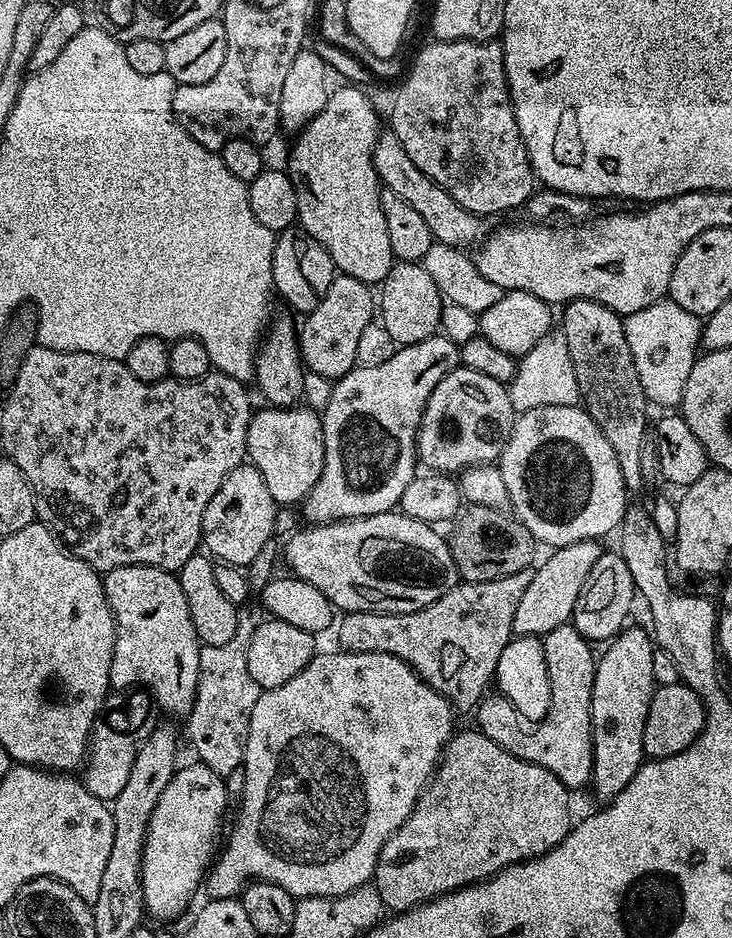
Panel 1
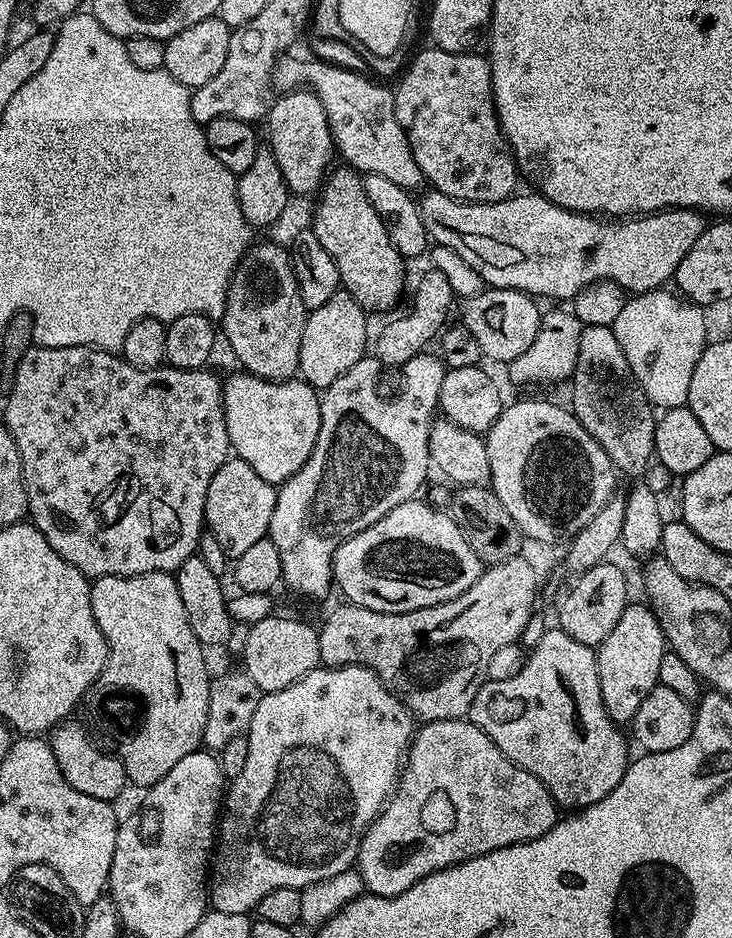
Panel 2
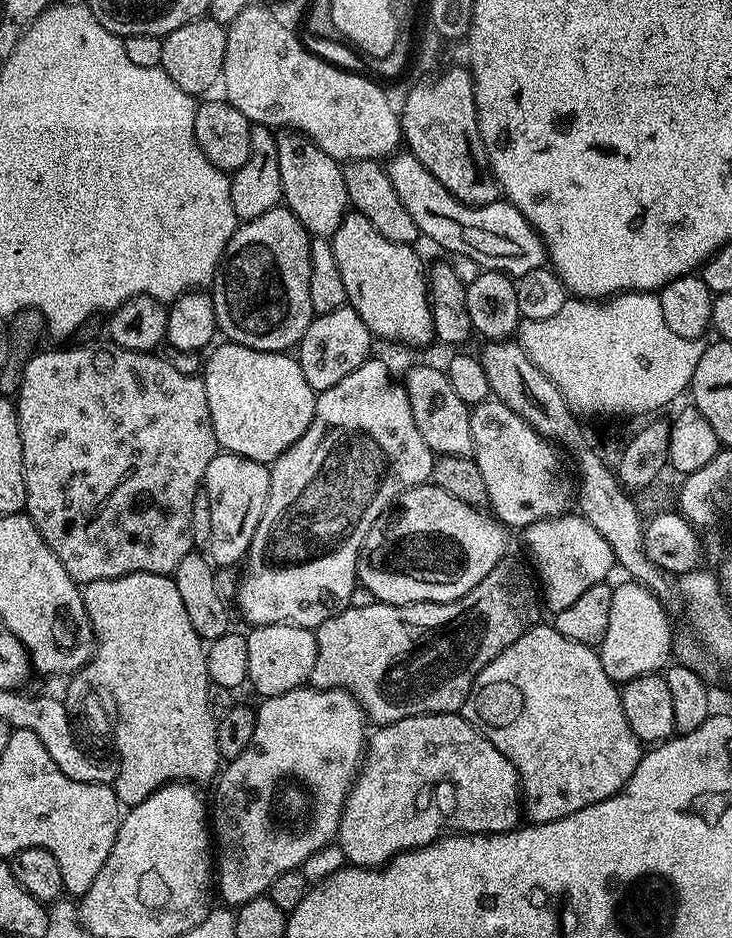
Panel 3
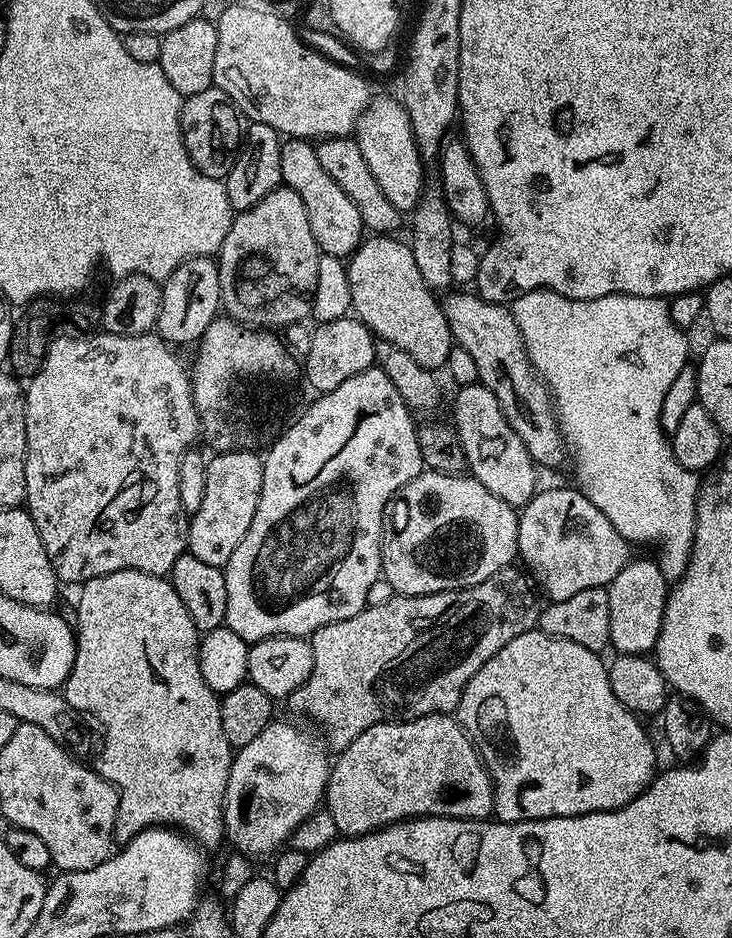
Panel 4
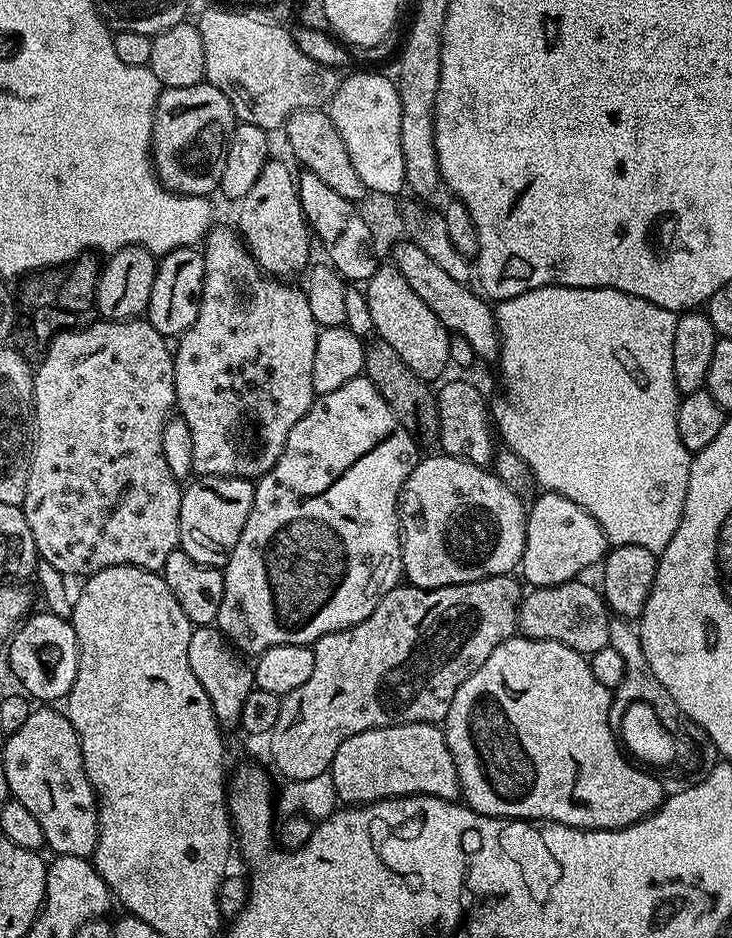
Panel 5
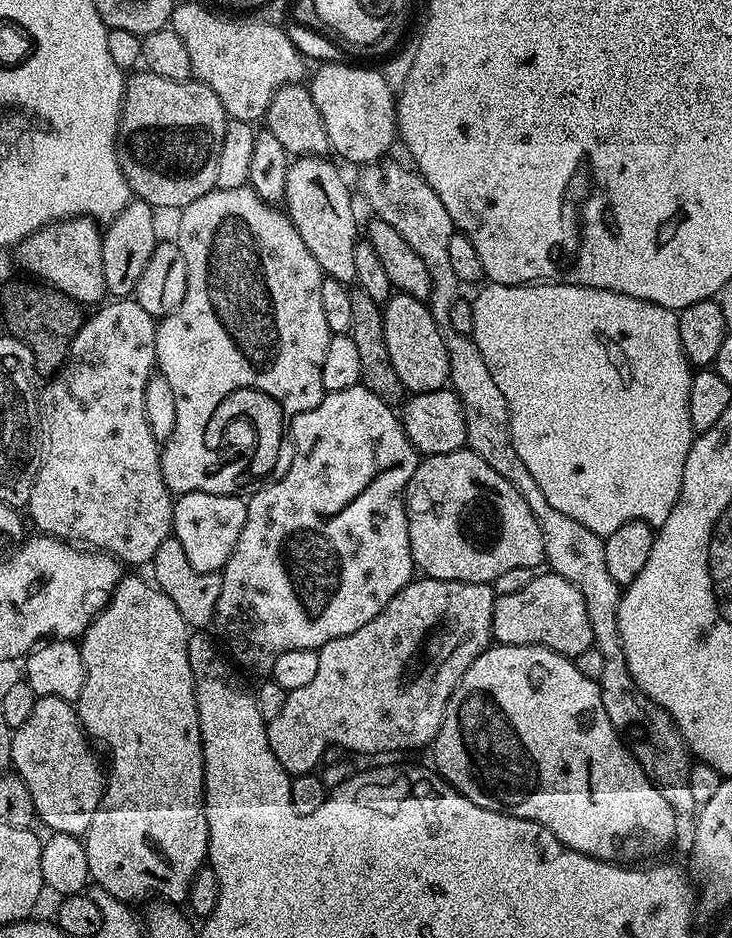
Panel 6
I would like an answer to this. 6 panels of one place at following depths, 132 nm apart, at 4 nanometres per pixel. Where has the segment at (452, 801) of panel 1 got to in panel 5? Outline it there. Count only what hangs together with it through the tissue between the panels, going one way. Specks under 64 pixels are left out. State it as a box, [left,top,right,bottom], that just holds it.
[330,724,461,806]

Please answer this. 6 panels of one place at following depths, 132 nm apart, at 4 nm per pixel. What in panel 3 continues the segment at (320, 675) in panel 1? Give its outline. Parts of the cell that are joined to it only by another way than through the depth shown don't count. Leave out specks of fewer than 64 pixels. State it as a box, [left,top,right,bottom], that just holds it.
[210,686,370,906]

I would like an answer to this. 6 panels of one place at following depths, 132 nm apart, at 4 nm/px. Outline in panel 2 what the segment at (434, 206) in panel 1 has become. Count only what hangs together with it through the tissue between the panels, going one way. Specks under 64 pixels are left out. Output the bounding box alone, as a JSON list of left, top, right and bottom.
[274,54,425,190]

